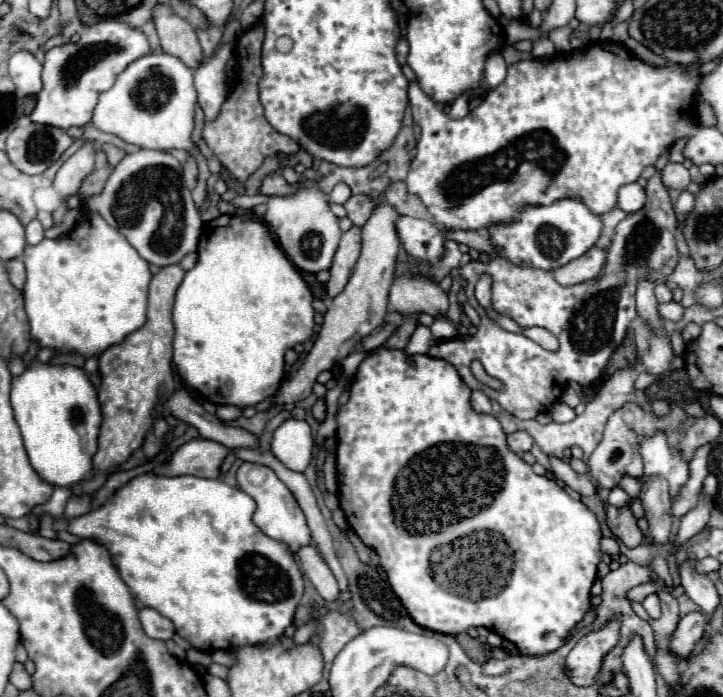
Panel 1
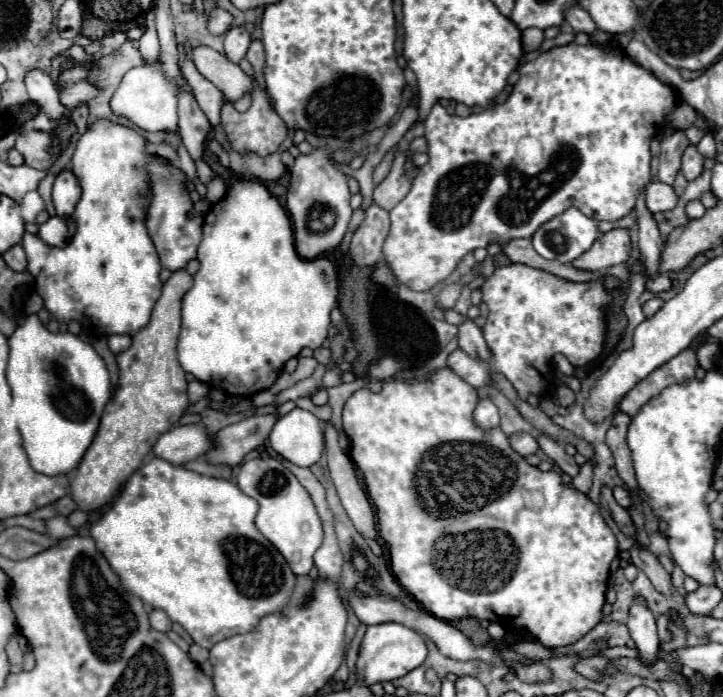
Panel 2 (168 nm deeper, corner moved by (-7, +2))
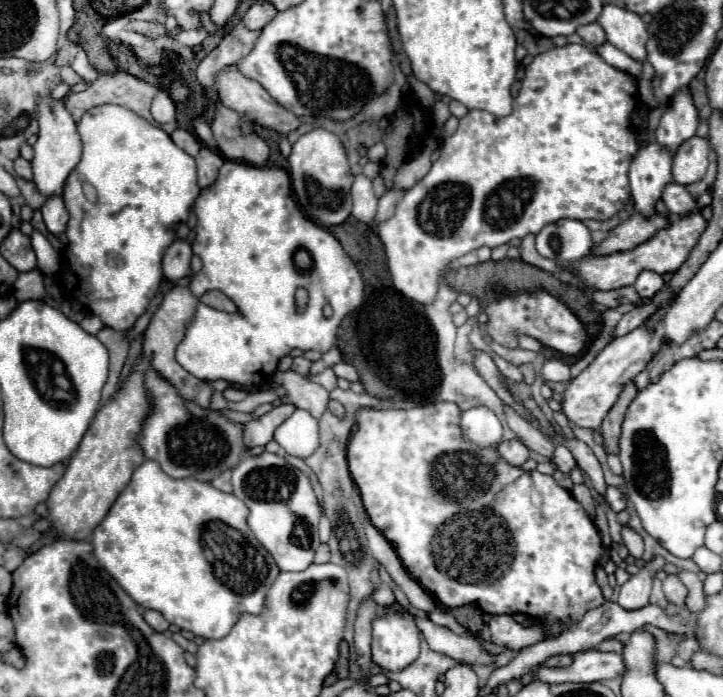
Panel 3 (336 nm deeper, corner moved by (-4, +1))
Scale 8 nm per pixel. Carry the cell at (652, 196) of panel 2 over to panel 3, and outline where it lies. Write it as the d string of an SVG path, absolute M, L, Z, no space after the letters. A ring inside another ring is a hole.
M671 182L665 192L663 192L663 200L667 204L667 210L671 214L677 214L677 216L687 216L691 212L699 212L699 202L697 198L693 198L685 186L681 184L675 184Z

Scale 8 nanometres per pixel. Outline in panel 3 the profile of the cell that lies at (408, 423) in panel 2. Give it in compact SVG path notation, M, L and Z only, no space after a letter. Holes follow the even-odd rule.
M435 402L429 406L419 406L411 410L361 410L357 418L357 430L349 440L347 446L347 460L353 480L359 486L363 506L367 510L367 516L371 524L391 542L395 544L395 550L407 568L407 572L425 588L429 590L439 604L447 608L463 606L477 602L479 608L487 614L515 614L523 612L535 618L547 618L547 620L563 620L573 618L575 622L591 608L597 608L605 602L601 588L595 582L595 566L601 560L605 548L601 544L601 536L583 510L583 506L571 496L569 490L561 488L553 476L545 476L541 472L525 472L521 468L515 468L507 464L497 450L481 450L473 444L467 444L461 440L461 410L451 402Z

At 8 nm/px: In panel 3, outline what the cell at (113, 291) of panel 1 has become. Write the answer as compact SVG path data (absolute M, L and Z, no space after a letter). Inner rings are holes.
M95 106L93 110L87 110L77 124L77 132L83 142L83 156L69 174L63 190L63 202L71 224L71 271L66 272L71 277L63 280L76 284L67 285L67 292L77 292L79 287L85 300L93 300L93 312L99 312L105 326L127 330L157 294L163 280L163 252L175 240L177 226L187 222L189 210L201 192L195 158L175 146L165 130L149 124L123 106ZM85 186L95 188L95 204L85 196Z

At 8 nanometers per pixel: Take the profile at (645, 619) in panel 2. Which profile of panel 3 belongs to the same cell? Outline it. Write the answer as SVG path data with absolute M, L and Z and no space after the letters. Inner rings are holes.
M655 554L645 566L639 568L637 574L633 574L619 590L619 604L627 610L635 610L635 608L643 608L649 604L649 594L651 594L651 584L653 578L659 570L663 570L665 566L665 558Z

